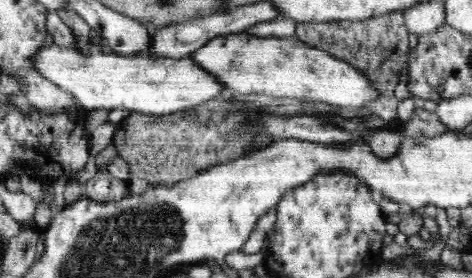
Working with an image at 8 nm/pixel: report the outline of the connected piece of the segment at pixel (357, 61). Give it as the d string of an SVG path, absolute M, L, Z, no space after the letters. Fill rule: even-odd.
M386 12L378 15L378 18L372 17L359 21L336 21L334 23L296 23L296 33L300 40L304 41L312 48L323 49L324 52L330 52L340 59L350 61L358 69L362 69L372 81L377 82L377 88L383 92L383 98L376 103L372 103L368 110L374 113L374 116L382 120L396 120L398 98L394 95L396 86L400 82L402 70L406 68L409 59L408 46L408 27L404 20L404 15L400 12L389 14Z

